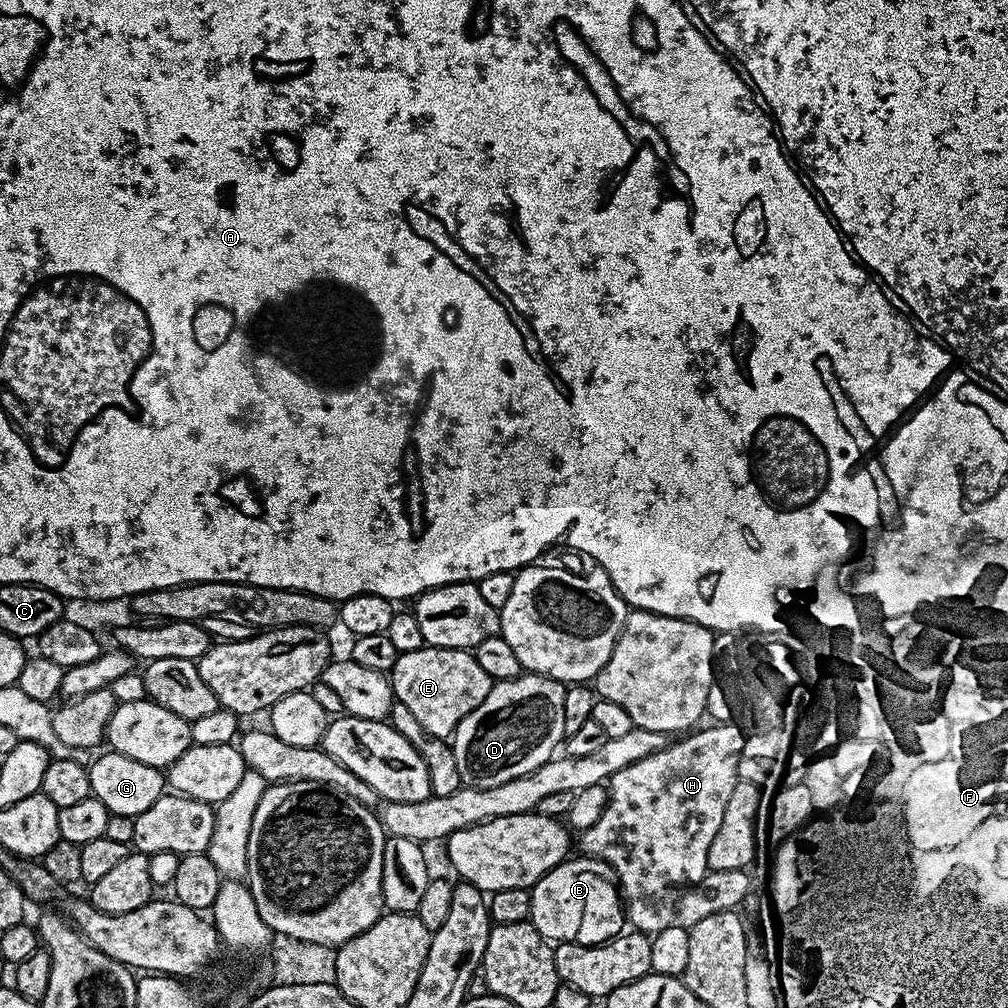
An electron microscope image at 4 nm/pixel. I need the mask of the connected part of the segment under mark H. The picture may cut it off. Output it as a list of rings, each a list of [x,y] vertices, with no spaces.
[[[716,722],[711,726],[713,728],[701,727],[683,738],[677,739],[680,740],[677,744],[676,741],[669,743],[668,747],[663,748],[658,754],[650,754],[650,758],[642,758],[642,762],[634,762],[630,766],[626,766],[626,770],[618,770],[618,774],[614,774],[612,779],[607,781],[608,805],[602,810],[602,818],[598,818],[598,822],[594,822],[594,826],[590,826],[586,831],[579,833],[580,848],[584,851],[581,853],[585,857],[595,858],[603,862],[607,867],[609,864],[613,868],[611,871],[618,881],[627,923],[635,931],[655,934],[666,930],[671,924],[676,923],[676,907],[680,901],[681,894],[687,888],[691,888],[692,885],[699,882],[709,872],[706,854],[710,854],[710,842],[714,842],[714,834],[718,834],[718,826],[722,826],[722,814],[726,810],[726,802],[729,800],[730,793],[733,792],[738,779],[736,775],[738,758],[742,758],[742,746],[746,739],[746,732],[743,732],[736,725],[736,722]]]

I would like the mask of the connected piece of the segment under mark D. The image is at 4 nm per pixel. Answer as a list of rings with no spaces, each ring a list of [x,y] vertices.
[[[529,672],[493,683],[490,694],[462,718],[450,737],[461,785],[490,789],[532,773],[550,760],[565,737],[564,689],[565,685],[559,681]]]

